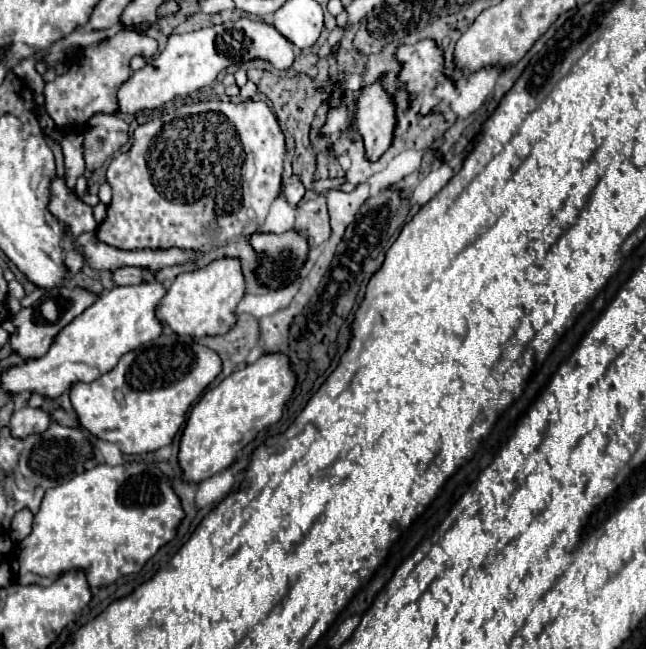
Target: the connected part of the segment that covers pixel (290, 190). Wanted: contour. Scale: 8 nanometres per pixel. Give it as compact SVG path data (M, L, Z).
M293 177L293 181L283 189L283 193L285 193L285 197L287 197L287 203L295 209L295 207L297 207L297 203L303 199L305 189L303 189L303 185L299 183L299 179L297 179L297 177Z

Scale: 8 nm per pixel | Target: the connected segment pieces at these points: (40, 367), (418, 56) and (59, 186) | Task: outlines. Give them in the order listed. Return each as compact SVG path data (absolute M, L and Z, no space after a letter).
M149 279L147 283L131 287L113 287L101 293L91 307L87 307L79 317L75 317L55 337L47 355L5 371L1 375L3 389L11 393L31 389L33 393L55 399L73 383L93 381L99 375L111 371L117 365L119 357L137 349L143 343L157 339L163 333L163 323L157 317L157 307L165 293L165 285L157 279Z
M423 39L413 45L401 45L395 51L395 59L401 67L397 77L407 93L407 101L411 107L417 107L419 115L425 117L425 115L433 113L433 109L439 105L439 101L445 95L443 91L455 91L455 81L445 75L445 55L433 39Z
M55 179L51 183L51 193L53 193L53 199L49 203L49 209L59 219L59 223L69 225L69 233L73 237L79 237L87 231L97 229L93 209L85 205L81 199L77 199L75 193L71 193L65 187L63 179Z

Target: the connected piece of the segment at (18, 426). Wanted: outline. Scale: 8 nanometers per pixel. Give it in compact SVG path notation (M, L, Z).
M25 405L23 409L15 411L11 415L11 435L13 437L27 437L31 433L43 433L51 423L49 413L45 413L43 409L35 409Z

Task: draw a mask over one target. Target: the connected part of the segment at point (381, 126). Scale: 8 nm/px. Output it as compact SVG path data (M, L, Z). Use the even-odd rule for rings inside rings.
M379 83L357 91L353 123L363 137L367 157L377 161L389 149L395 127L393 103Z

